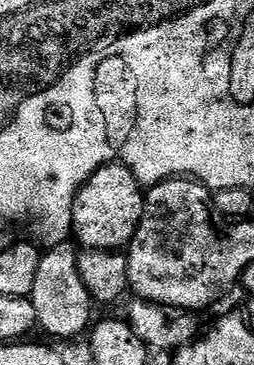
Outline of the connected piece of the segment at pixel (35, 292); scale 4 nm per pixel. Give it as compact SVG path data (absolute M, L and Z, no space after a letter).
M54 243L51 246L50 250L42 253L40 271L36 271L36 287L32 287L29 299L36 307L40 329L54 337L76 337L92 323L90 292L88 287L84 287L84 279L80 279L75 246L70 243Z

